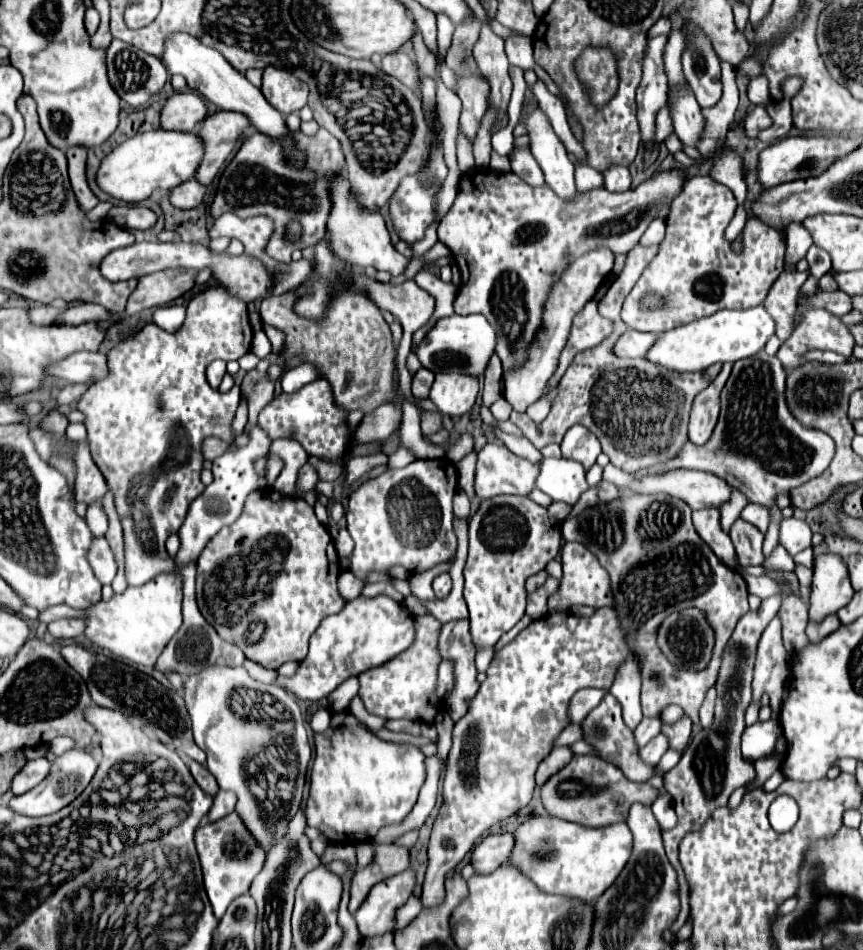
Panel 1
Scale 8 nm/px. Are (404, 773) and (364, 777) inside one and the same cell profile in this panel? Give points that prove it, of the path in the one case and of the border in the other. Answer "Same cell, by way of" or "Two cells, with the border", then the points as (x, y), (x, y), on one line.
Same cell, by way of (400, 770)

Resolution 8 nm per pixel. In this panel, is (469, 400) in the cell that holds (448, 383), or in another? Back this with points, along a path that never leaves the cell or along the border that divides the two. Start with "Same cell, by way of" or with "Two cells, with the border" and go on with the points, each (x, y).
Same cell, by way of (464, 395)

